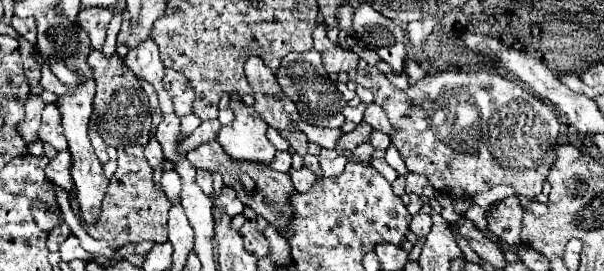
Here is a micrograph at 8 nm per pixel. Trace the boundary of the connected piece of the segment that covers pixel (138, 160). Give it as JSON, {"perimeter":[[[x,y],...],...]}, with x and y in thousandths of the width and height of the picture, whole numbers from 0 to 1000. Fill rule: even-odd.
{"perimeter":[[[228,531],[195,542],[195,624],[169,742],[169,793],[162,823],[156,838],[146,838],[142,852],[156,882],[172,882],[179,889],[182,911],[195,911],[195,919],[219,889],[225,897],[242,882],[252,882],[262,897],[278,889],[275,815],[278,815],[278,771],[285,764],[285,749],[278,742],[272,705],[252,675],[252,646],[255,631],[248,624],[238,579],[238,542]]]}

